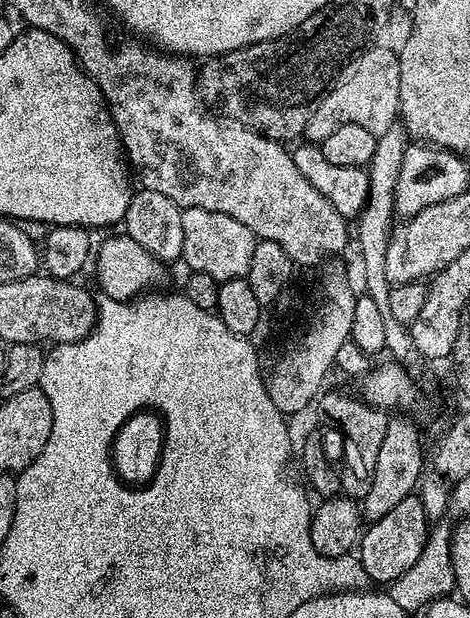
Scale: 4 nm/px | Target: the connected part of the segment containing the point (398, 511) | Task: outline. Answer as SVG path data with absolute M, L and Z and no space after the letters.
M418 495L401 499L393 511L381 515L381 519L370 522L362 530L357 546L357 556L361 567L365 567L368 582L380 581L380 586L387 587L392 581L400 579L421 556L422 548L427 543L429 518L423 500Z

